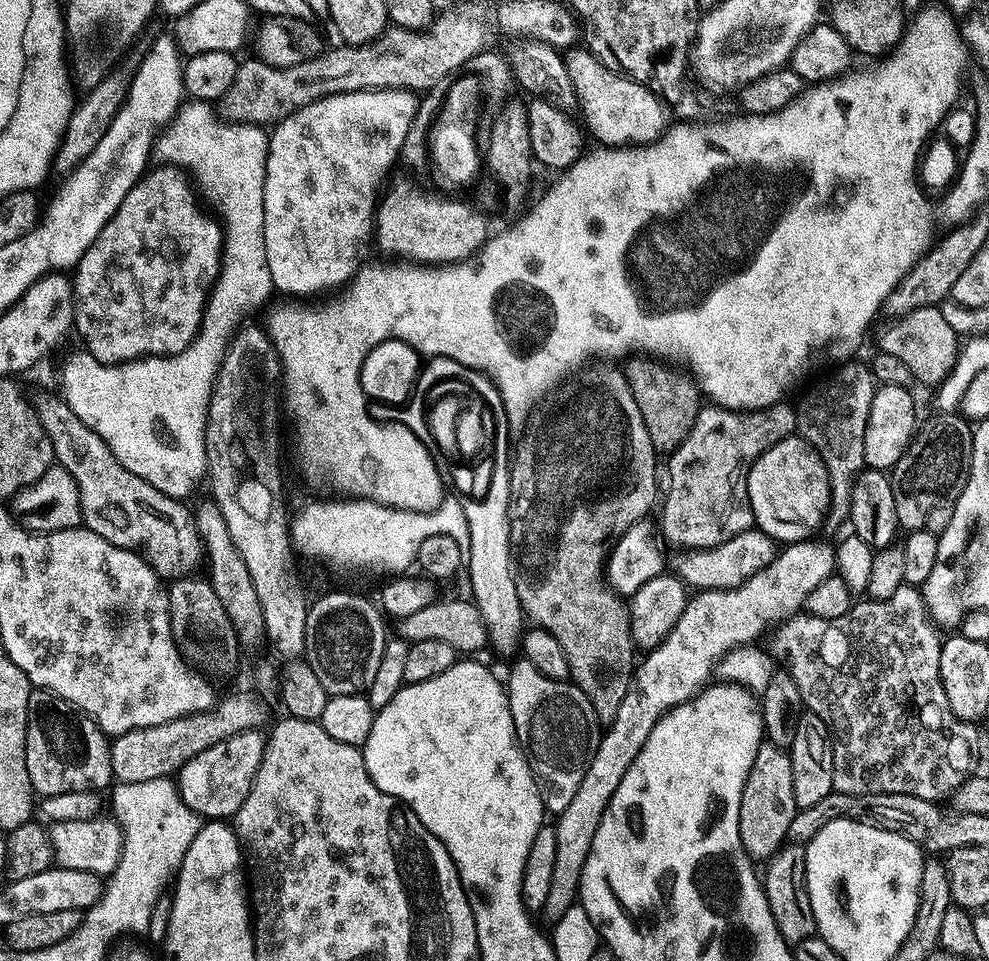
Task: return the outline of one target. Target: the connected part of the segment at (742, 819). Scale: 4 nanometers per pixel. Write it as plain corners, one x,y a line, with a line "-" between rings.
761,743
758,754
754,754
754,766
750,766
750,774
746,774
738,810
738,830
749,860
767,862
780,851
797,811
791,755
773,744

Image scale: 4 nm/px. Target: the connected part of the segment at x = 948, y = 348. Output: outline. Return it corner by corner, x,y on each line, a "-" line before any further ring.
939,307
916,308
907,313
890,332
884,336
882,351
897,357
913,374
915,383
939,386
956,365
962,340
954,330
950,330
946,318
942,318

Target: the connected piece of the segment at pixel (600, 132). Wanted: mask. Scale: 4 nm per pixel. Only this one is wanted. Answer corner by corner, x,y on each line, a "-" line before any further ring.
576,46
568,53
563,57
563,62
576,92
578,108
584,111
583,123
586,128
588,123
593,138
600,140
596,142
604,146
642,145
663,135
669,123
664,113
666,104
647,84
632,80
621,71
610,70
587,47

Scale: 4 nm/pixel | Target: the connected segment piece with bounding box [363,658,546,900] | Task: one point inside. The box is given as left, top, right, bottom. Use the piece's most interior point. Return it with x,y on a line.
447,748

